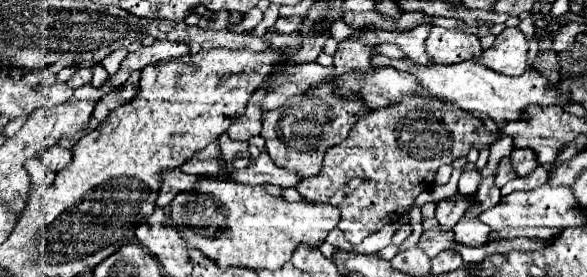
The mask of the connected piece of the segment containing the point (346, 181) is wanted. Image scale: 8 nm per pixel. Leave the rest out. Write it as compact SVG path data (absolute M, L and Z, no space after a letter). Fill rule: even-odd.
M405 96L401 104L373 110L365 118L361 118L341 146L333 146L327 150L323 170L317 176L301 180L297 184L297 192L307 202L327 202L337 206L341 210L339 228L345 232L345 238L349 242L359 244L369 234L379 232L385 224L397 222L403 216L403 212L411 208L411 204L425 190L425 186L433 184L439 166L451 164L455 158L467 156L471 146L481 150L483 146L497 142L501 134L501 130L497 134L487 132L479 118L471 116L461 108L455 108L453 104L441 100L423 100L419 96Z

